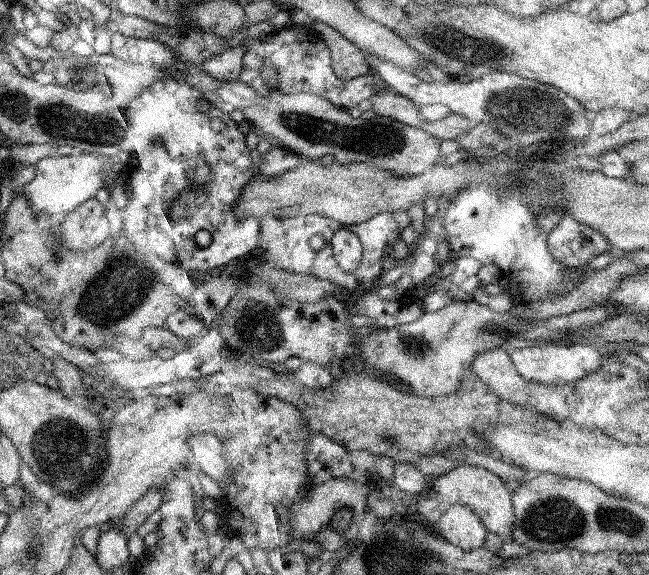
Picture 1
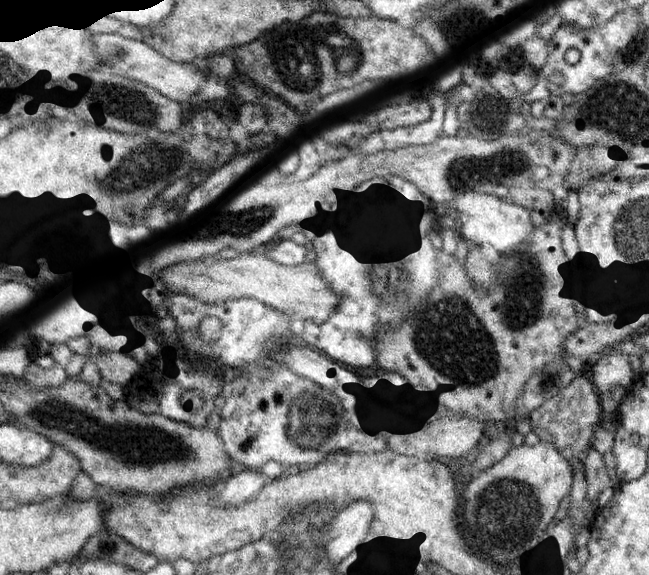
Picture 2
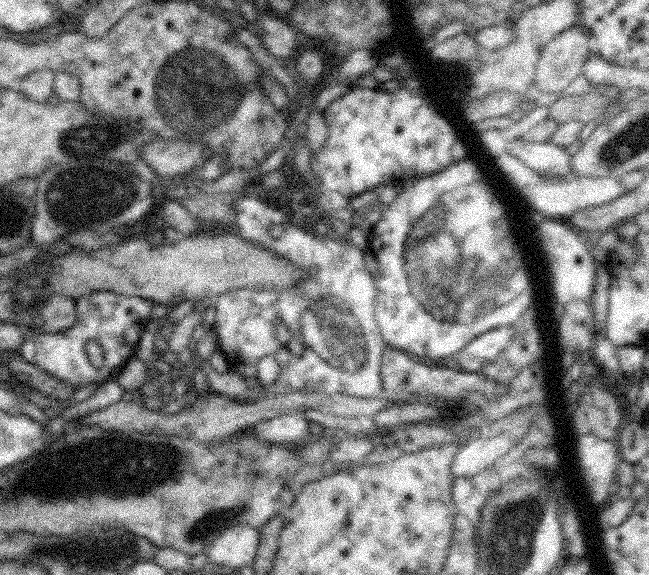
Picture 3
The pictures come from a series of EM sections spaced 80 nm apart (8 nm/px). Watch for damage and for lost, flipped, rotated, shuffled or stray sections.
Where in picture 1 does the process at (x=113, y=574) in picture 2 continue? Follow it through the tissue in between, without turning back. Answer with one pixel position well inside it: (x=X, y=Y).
(x=484, y=492)

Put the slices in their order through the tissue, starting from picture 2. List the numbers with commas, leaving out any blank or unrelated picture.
2, 1, 3

